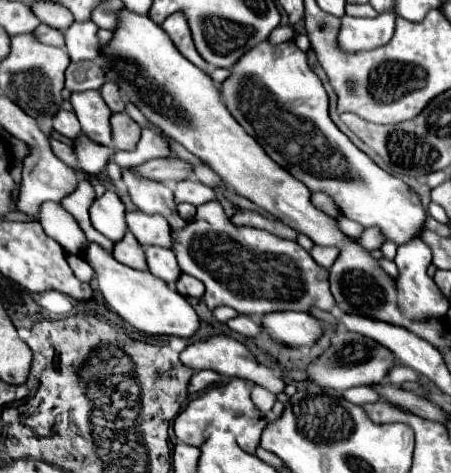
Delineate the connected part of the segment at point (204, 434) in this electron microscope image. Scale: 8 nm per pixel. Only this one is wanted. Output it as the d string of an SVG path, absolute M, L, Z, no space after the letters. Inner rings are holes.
M232 379L226 385L218 385L218 387L210 387L208 391L204 391L200 397L192 399L186 409L174 419L174 433L178 443L186 443L186 445L194 445L200 447L206 439L208 439L208 427L216 423L224 423L224 425L232 425L232 433L238 441L238 445L246 451L246 453L254 453L256 447L260 445L260 435L268 425L268 417L258 411L258 407L254 407L252 399L250 399L250 387L246 381L242 379Z

